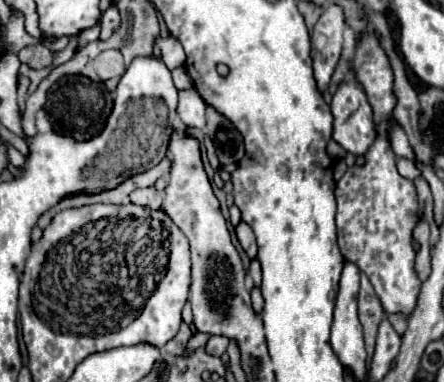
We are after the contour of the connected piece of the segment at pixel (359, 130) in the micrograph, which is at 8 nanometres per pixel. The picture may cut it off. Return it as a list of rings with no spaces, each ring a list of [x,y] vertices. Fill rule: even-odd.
[[[355,80],[339,84],[331,100],[331,114],[335,118],[333,140],[347,152],[363,156],[375,140],[375,124],[371,104]]]

